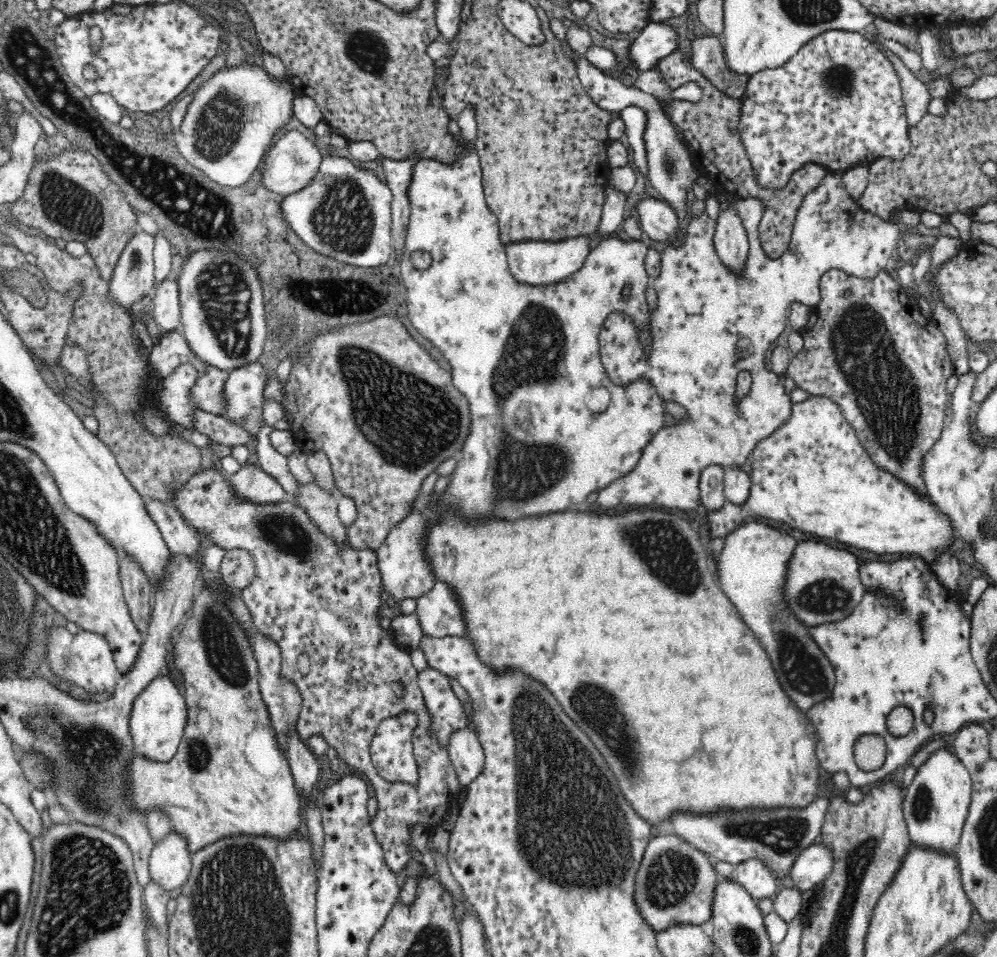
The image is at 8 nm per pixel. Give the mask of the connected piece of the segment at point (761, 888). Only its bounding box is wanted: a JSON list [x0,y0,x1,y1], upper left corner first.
[732,859,776,902]

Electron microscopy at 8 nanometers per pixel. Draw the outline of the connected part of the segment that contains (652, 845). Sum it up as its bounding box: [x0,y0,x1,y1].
[633,831,719,933]

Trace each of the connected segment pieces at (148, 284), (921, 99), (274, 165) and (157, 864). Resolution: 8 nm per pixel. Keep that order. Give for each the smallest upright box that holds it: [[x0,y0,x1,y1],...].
[[108,232,154,312],[874,42,932,127],[262,130,320,198],[149,831,192,891]]

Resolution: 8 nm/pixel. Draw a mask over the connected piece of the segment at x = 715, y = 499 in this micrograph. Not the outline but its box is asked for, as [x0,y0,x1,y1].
[699,464,727,510]

